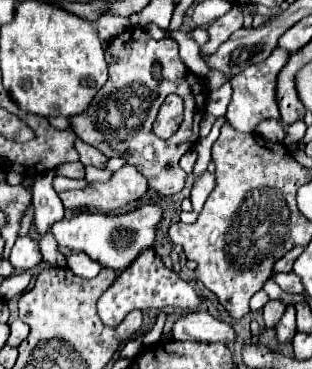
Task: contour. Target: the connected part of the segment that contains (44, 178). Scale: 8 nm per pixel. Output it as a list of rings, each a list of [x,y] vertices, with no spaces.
[[[54,170],[42,172],[36,176],[34,184],[34,194],[32,194],[32,204],[34,204],[34,224],[38,230],[50,232],[50,226],[64,216],[64,206],[52,188],[52,178]]]

